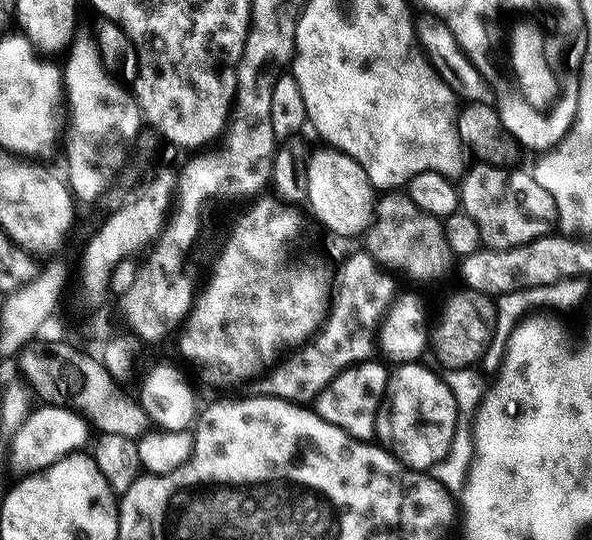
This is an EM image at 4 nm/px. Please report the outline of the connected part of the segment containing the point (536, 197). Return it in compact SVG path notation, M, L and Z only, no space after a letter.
M480 161L474 164L459 180L460 210L466 211L475 225L479 225L479 237L486 248L511 249L554 234L558 226L555 201L551 201L551 193L535 181L532 173Z

